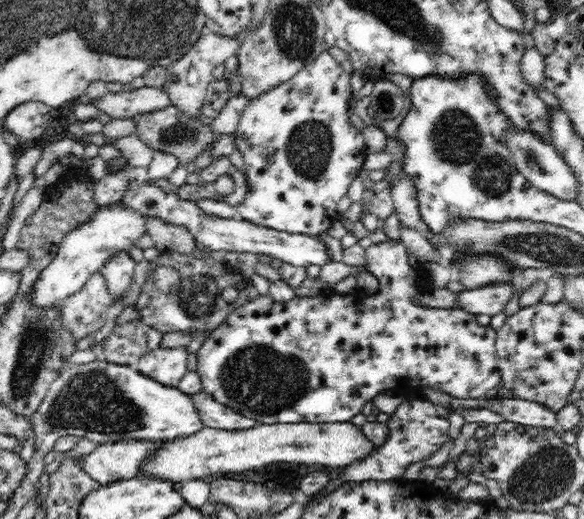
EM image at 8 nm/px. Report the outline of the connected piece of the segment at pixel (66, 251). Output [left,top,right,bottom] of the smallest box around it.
[30,205,147,307]

